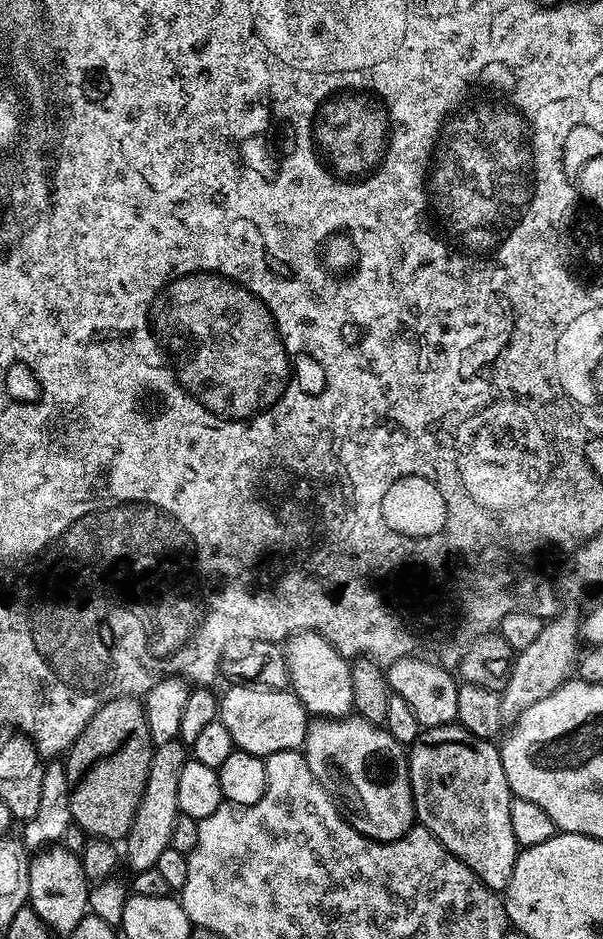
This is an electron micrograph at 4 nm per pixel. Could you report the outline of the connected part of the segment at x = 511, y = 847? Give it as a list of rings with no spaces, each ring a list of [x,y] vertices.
[[[453,722],[423,729],[407,749],[406,755],[415,819],[430,830],[430,834],[434,834],[434,838],[438,838],[438,842],[442,842],[442,846],[462,861],[491,892],[507,892],[514,874],[518,845],[514,838],[514,826],[510,826],[510,802],[514,797],[506,782],[506,770],[502,770],[499,747],[491,740],[478,739]]]

